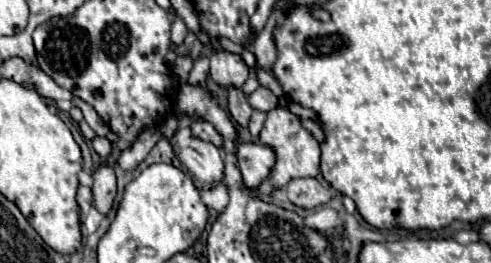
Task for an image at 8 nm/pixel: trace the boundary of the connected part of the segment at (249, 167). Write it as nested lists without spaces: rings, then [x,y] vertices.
[[[248,142],[238,146],[238,166],[242,170],[244,186],[258,188],[272,172],[276,154],[270,146],[260,142]]]

